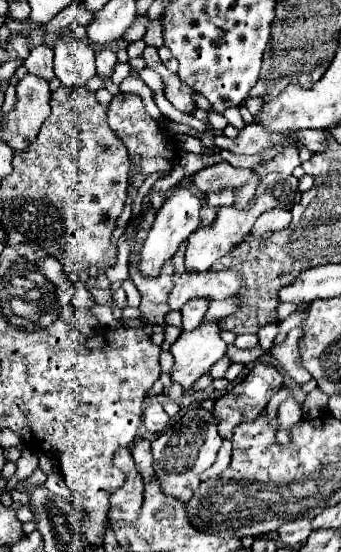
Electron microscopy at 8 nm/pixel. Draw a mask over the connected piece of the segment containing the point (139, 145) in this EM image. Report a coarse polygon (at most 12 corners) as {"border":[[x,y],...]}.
{"border":[[136,94],[114,98],[108,124],[142,156],[136,188],[152,172],[168,174],[174,146]]}

